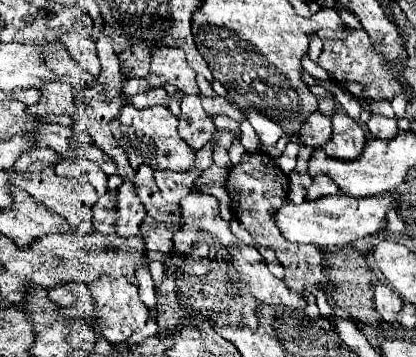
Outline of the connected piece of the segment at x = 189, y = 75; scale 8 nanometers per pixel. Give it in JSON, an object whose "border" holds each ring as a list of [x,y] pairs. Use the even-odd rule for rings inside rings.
{"border":[[[166,46],[156,48],[152,52],[152,66],[146,80],[150,82],[152,88],[170,82],[176,88],[184,90],[186,94],[198,94],[196,72],[190,68],[180,48],[166,48]]]}

